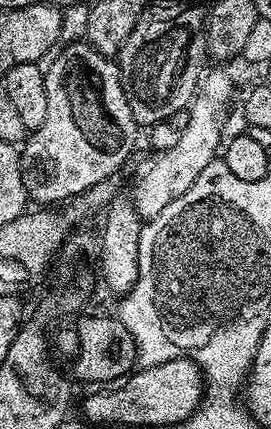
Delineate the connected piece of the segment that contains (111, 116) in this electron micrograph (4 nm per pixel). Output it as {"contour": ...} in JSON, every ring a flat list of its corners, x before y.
{"contour":[[84,40,62,45,56,51,51,68,45,71,45,83,47,117,23,143,20,151,21,175,30,203,61,204,57,202,65,202,68,198,76,199,87,192,87,188,118,173,116,170,128,160,129,153,137,142,139,124,131,112,131,104,127,104,127,96,121,83,120,65,114,59,103,56]]}

